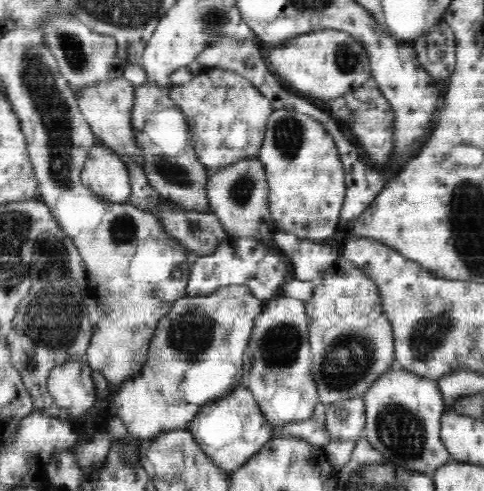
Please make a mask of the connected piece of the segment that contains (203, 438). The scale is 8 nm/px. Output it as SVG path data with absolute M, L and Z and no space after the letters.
M242 386L236 387L228 396L203 405L187 430L212 462L229 474L243 467L275 436L275 428L264 417L253 394Z

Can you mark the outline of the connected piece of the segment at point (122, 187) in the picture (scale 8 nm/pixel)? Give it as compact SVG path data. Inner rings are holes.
M102 141L89 149L81 180L92 192L112 203L124 203L131 195L130 171L126 161Z

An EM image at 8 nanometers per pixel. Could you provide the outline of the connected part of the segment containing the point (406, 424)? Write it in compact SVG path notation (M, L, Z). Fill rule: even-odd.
M395 366L368 388L362 400L365 406L363 436L389 463L406 471L434 472L452 460L440 437L441 420L447 408L438 379Z

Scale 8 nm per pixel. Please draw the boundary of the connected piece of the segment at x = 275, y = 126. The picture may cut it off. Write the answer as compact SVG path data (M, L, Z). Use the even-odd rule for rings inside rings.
M273 110L267 122L264 142L260 147L258 159L264 165L267 183L269 184L268 205L276 230L295 234L299 239L313 240L317 242L322 242L324 241L324 238L332 237L332 232L338 230L336 226L338 226L340 211L343 210L343 202L347 191L347 181L345 180L345 170L342 161L340 160L340 153L338 153L338 149L336 148L336 144L334 144L334 140L332 140L332 136L324 130L324 126L322 126L320 122L316 122L314 118L310 118L310 116L306 116L306 114L300 114L300 112L294 112L294 110ZM314 212L318 212L318 216L320 216L318 222L314 222Z

